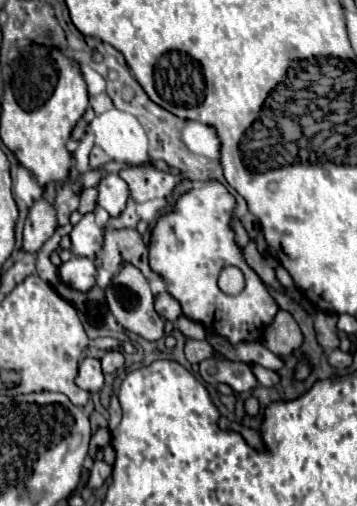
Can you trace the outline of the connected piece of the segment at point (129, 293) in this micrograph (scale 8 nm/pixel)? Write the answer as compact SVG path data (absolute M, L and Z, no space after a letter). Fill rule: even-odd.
M122 266L120 272L112 278L104 294L106 294L108 310L114 314L118 324L122 324L126 330L142 336L144 340L158 340L164 336L164 322L154 310L154 294L148 286L148 280L140 274L140 270L136 270L136 266Z

